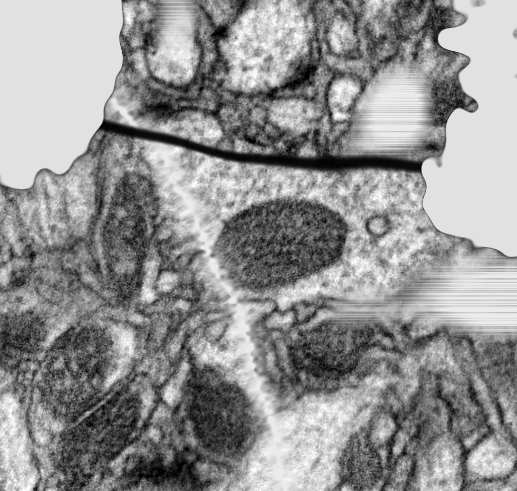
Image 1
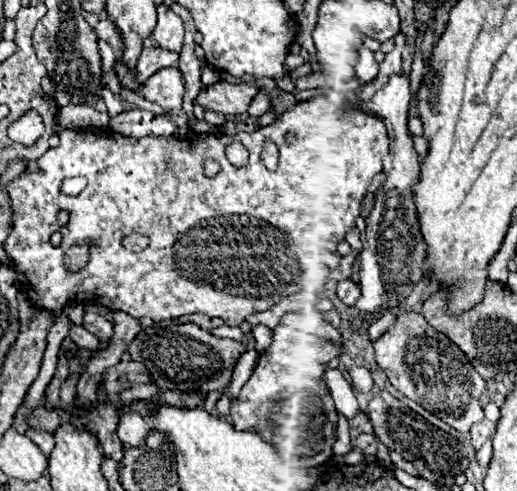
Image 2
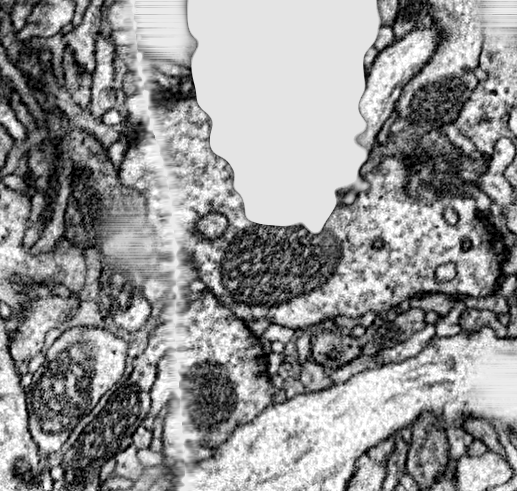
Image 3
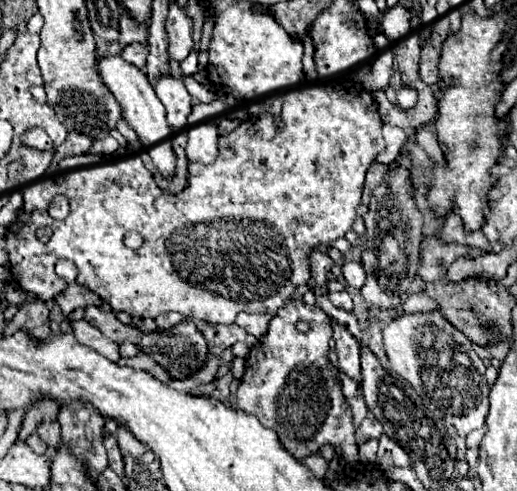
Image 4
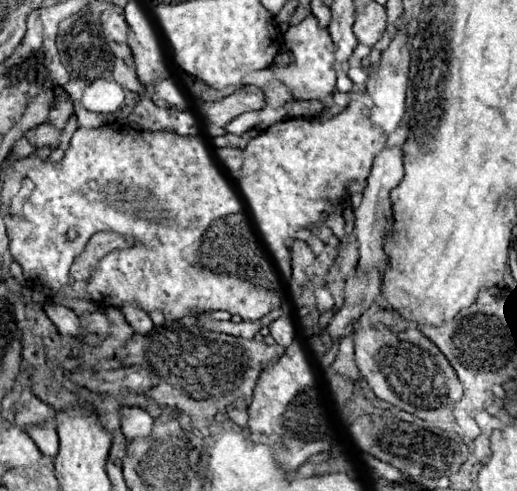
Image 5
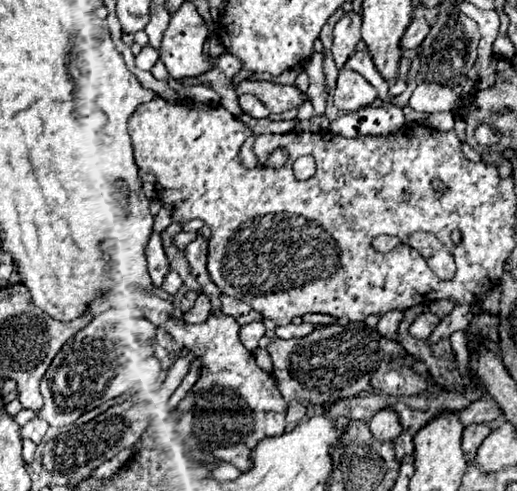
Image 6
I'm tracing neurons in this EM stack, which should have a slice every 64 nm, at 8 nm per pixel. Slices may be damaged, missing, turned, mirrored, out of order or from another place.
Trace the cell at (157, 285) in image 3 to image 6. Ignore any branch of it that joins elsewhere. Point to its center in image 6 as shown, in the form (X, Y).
(173, 282)

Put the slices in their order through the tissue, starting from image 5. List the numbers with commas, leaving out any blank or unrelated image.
5, 6, 2, 1, 4, 3

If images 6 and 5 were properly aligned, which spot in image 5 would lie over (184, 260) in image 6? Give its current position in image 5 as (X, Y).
(317, 272)

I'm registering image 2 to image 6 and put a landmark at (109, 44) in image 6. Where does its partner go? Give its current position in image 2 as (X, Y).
(402, 56)

